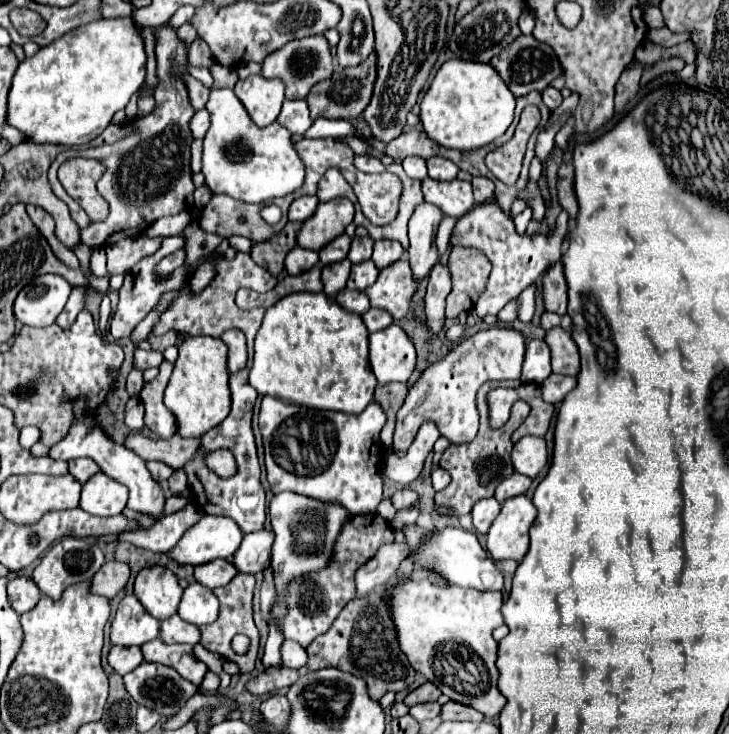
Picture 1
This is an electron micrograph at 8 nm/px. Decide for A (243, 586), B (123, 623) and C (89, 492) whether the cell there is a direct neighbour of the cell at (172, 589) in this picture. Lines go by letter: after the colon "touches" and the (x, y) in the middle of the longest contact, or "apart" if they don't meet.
A: apart
B: touches (144, 607)
C: apart

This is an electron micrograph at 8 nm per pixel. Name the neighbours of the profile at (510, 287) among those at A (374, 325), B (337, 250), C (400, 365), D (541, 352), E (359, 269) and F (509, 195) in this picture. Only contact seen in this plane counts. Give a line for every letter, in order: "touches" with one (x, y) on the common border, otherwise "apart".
A: apart
B: apart
C: apart
D: apart
E: apart
F: touches (502, 208)

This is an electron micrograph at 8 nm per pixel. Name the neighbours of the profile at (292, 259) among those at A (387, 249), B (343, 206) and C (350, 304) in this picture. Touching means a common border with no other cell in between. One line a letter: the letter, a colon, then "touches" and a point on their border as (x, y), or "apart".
A: apart
B: touches (307, 247)
C: apart

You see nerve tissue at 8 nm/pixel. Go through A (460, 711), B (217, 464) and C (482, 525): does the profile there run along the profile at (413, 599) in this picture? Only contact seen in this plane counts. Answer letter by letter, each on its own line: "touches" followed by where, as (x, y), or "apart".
A: touches (469, 705)
B: apart
C: apart

